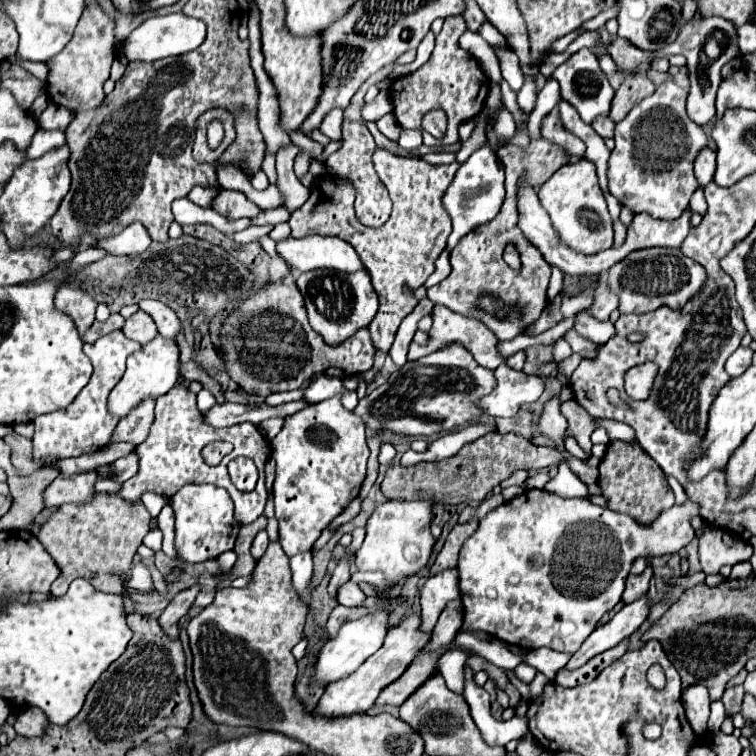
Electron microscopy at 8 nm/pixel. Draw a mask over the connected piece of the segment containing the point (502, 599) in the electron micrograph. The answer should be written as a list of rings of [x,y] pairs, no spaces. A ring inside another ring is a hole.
[[[528,489],[492,509],[460,551],[458,573],[460,599],[464,607],[462,629],[480,629],[500,641],[524,649],[550,647],[556,651],[576,653],[582,641],[596,629],[602,615],[620,601],[632,561],[636,557],[670,555],[686,547],[694,539],[694,517],[698,517],[698,505],[694,505],[694,501],[686,501],[662,511],[652,525],[640,525],[630,515],[594,505],[586,497],[564,499],[544,489]]]

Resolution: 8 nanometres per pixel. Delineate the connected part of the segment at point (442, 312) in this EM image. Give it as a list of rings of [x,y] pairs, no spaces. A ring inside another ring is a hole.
[[[436,305],[436,307],[434,307],[432,317],[434,317],[434,325],[432,325],[432,329],[430,329],[430,333],[428,333],[428,335],[430,335],[430,341],[428,341],[428,345],[416,345],[416,343],[412,341],[412,343],[410,343],[410,351],[408,351],[408,359],[410,359],[410,361],[420,359],[420,357],[424,357],[424,355],[428,355],[428,353],[434,353],[434,351],[446,347],[446,345],[452,343],[452,341],[458,341],[458,343],[462,343],[462,345],[474,355],[474,359],[476,359],[482,367],[496,369],[496,367],[502,363],[502,357],[500,357],[500,353],[496,351],[496,343],[498,343],[496,335],[494,335],[486,325],[482,325],[478,319],[468,319],[468,317],[458,315],[458,313],[454,313],[454,311],[450,311],[450,309],[442,307],[442,305]]]

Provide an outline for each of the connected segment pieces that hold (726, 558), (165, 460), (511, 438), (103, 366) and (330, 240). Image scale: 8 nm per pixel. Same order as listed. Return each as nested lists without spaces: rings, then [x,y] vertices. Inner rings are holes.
[[[706,527],[704,535],[700,537],[700,563],[704,573],[718,573],[722,565],[734,565],[744,559],[748,559],[748,545],[744,541],[726,547],[722,543],[722,531]]]
[[[180,379],[174,389],[170,389],[166,395],[156,399],[156,419],[154,419],[150,437],[140,447],[136,447],[138,473],[122,483],[118,495],[126,503],[136,505],[136,503],[140,503],[140,497],[146,492],[156,493],[156,495],[170,499],[186,483],[212,483],[212,485],[218,485],[218,487],[224,487],[224,489],[230,491],[232,483],[230,483],[226,465],[228,465],[230,459],[244,455],[244,457],[250,457],[252,461],[256,461],[256,467],[260,471],[258,485],[252,493],[242,493],[234,487],[236,521],[240,525],[246,525],[246,523],[256,521],[264,511],[264,503],[266,503],[266,497],[268,497],[268,491],[266,491],[266,485],[264,485],[264,465],[270,457],[270,451],[272,449],[270,449],[270,443],[266,441],[266,437],[262,437],[260,429],[250,425],[248,421],[238,423],[234,427],[226,427],[226,429],[214,429],[212,425],[206,425],[206,421],[202,421],[200,409],[196,407],[196,393],[192,393],[188,389],[186,381]],[[210,441],[230,441],[234,445],[234,451],[230,455],[226,455],[222,459],[222,463],[216,465],[216,467],[206,465],[202,455],[200,455],[202,447],[208,445]]]
[[[486,433],[482,437],[478,437],[472,443],[466,443],[454,457],[444,459],[444,461],[434,461],[434,463],[418,463],[414,467],[402,467],[402,465],[392,465],[386,471],[386,477],[382,481],[382,493],[390,499],[422,499],[422,501],[432,501],[436,505],[460,505],[460,503],[470,503],[470,499],[474,501],[482,501],[488,493],[492,493],[492,489],[496,485],[500,485],[506,477],[510,477],[514,471],[524,469],[524,471],[536,471],[536,469],[546,469],[554,463],[560,463],[562,459],[569,459],[570,469],[579,477],[579,479],[587,485],[596,483],[599,477],[598,469],[586,467],[584,461],[581,461],[572,455],[566,453],[550,453],[550,451],[558,451],[554,447],[538,447],[534,443],[530,443],[528,439],[508,433],[508,435],[500,435],[500,433]]]
[[[120,329],[112,331],[108,335],[102,335],[94,343],[84,345],[84,353],[94,365],[94,373],[88,381],[88,385],[78,393],[78,397],[64,409],[56,413],[46,413],[34,419],[34,451],[32,459],[34,461],[44,461],[44,459],[66,459],[66,457],[80,457],[84,453],[94,453],[110,443],[110,435],[116,427],[116,417],[112,417],[106,409],[106,399],[112,387],[122,379],[124,369],[126,369],[126,359],[128,355],[136,353],[142,345],[136,341],[130,341]]]
[[[304,237],[286,239],[278,243],[278,253],[286,259],[292,269],[338,269],[344,273],[362,271],[364,265],[358,261],[358,253],[352,245],[346,245],[340,237]]]

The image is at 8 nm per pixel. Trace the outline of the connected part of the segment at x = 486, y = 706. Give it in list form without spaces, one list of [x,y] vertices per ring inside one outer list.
[[[464,665],[464,693],[462,695],[466,697],[466,703],[470,705],[470,711],[472,711],[472,719],[476,727],[480,729],[482,739],[488,745],[504,747],[512,739],[520,739],[526,733],[528,729],[526,719],[520,719],[515,715],[512,719],[504,721],[492,715],[488,691],[484,691],[484,687],[480,687],[474,681],[474,671],[470,669],[470,665]]]

